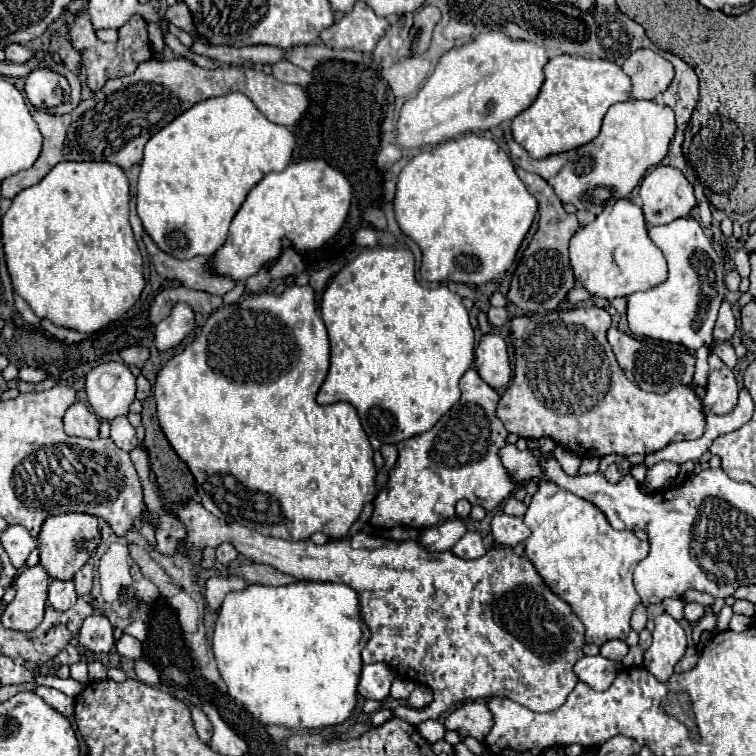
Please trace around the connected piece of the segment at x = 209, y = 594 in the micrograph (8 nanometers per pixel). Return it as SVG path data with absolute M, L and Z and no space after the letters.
M213 576L205 582L205 600L211 612L217 612L223 604L223 598L229 592L239 592L249 586L247 580L241 580L241 576Z

